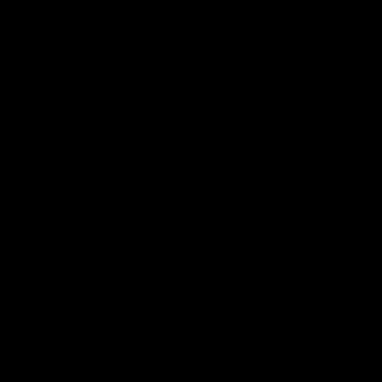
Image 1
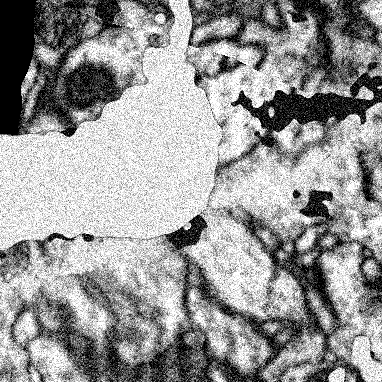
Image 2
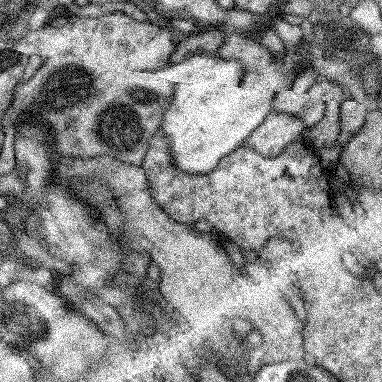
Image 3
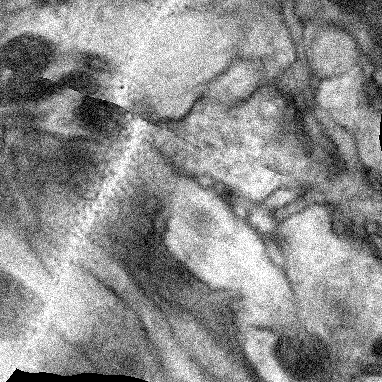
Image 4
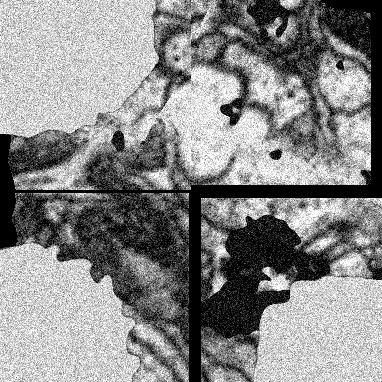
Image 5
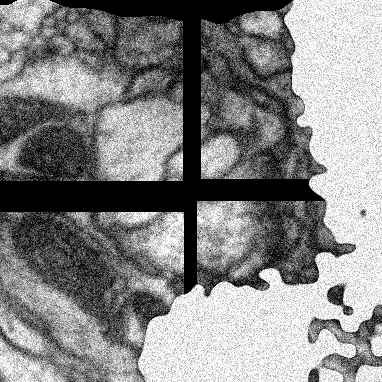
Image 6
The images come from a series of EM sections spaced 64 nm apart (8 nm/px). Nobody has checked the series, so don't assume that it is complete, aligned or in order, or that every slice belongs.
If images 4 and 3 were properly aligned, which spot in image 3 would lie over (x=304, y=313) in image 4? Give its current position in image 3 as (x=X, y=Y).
(x=314, y=348)

